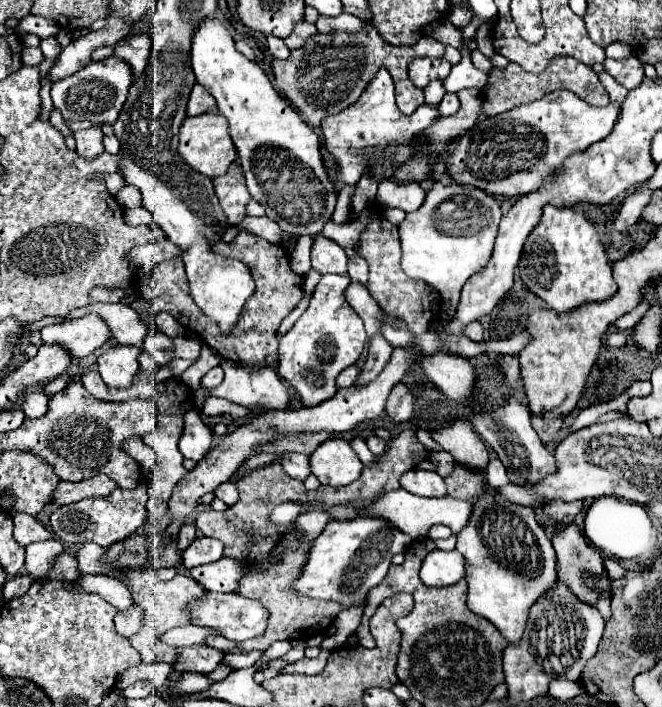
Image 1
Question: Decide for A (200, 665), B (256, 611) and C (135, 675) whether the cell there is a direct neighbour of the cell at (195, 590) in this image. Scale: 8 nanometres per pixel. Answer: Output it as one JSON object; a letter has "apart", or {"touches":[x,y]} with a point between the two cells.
{"A":{"touches":[178,657]},"B":{"touches":[190,606]},"C":{"touches":[159,661]}}

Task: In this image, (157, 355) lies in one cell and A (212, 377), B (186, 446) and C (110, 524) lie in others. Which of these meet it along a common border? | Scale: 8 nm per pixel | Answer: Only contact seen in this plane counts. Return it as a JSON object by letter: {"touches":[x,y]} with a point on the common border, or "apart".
{"A":"apart","B":"apart","C":"apart"}

